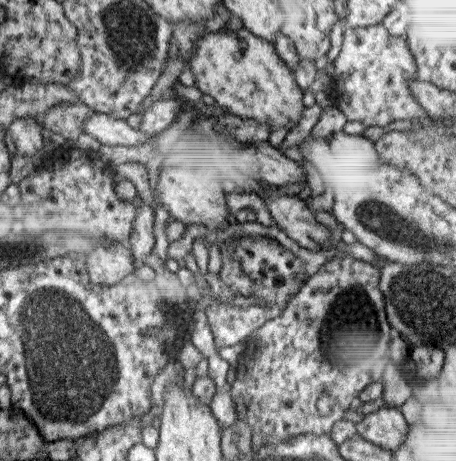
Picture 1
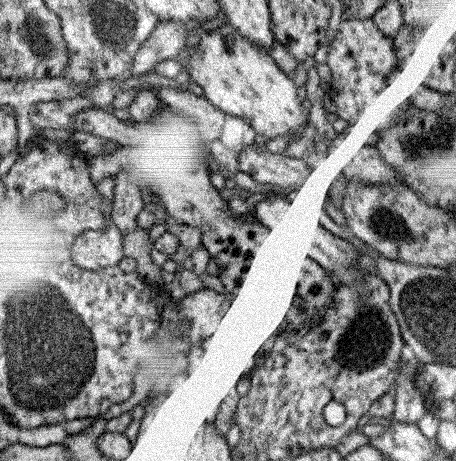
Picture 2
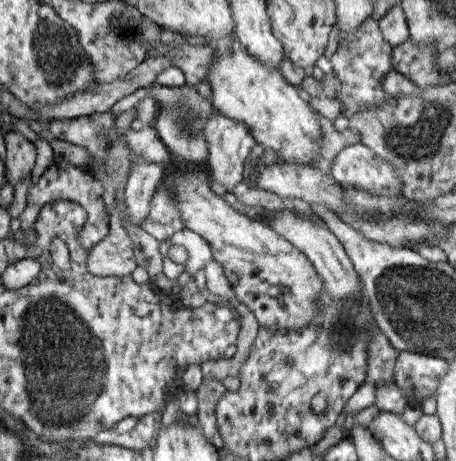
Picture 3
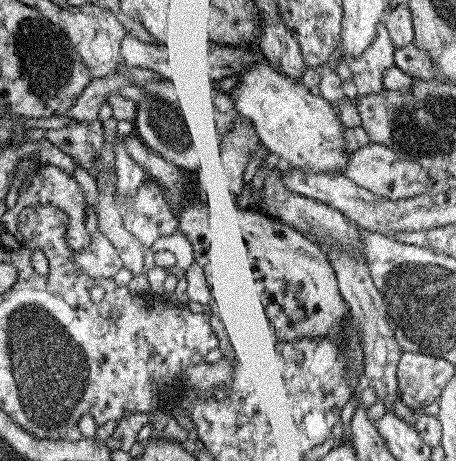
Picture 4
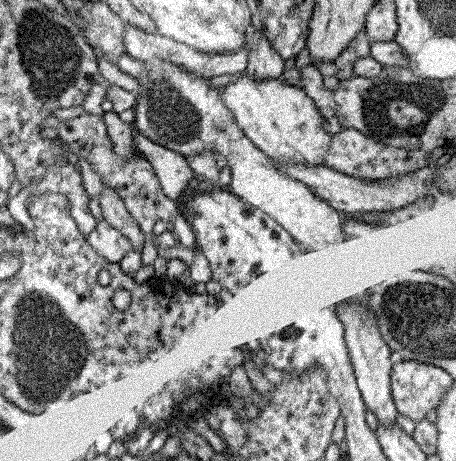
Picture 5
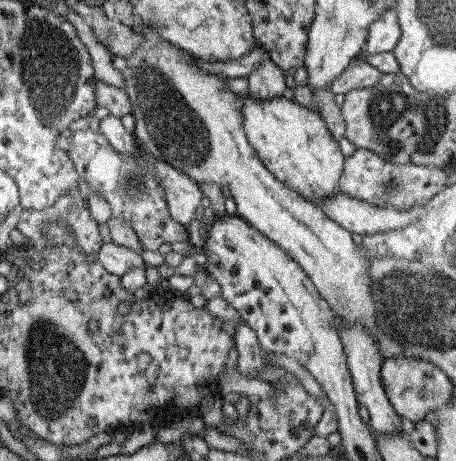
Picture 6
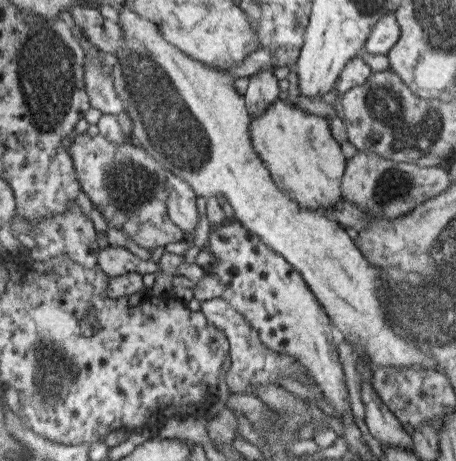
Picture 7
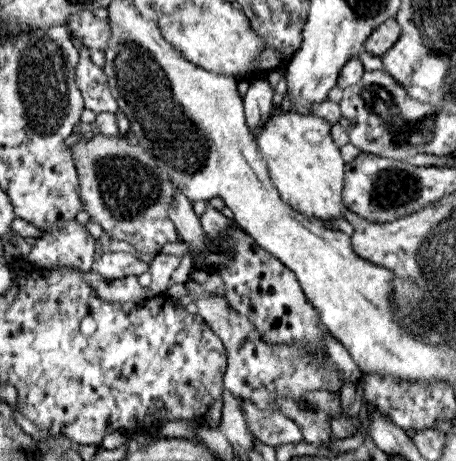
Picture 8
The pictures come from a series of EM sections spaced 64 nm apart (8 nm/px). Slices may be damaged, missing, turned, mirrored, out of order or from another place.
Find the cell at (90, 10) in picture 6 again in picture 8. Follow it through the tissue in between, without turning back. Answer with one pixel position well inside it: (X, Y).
(93, 33)

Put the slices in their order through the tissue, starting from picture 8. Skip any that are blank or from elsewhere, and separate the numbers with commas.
8, 7, 6, 5, 4, 3, 2, 1

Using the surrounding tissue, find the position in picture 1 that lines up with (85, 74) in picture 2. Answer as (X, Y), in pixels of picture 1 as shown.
(101, 85)

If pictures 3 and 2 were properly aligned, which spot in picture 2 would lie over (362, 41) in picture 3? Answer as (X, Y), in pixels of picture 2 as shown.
(355, 37)

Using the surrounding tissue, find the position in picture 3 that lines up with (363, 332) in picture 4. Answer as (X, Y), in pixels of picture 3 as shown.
(352, 334)

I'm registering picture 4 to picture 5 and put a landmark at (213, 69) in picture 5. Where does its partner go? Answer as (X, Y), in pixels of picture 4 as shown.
(233, 69)

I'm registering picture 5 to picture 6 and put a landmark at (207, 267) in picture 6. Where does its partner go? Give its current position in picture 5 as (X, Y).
(197, 249)

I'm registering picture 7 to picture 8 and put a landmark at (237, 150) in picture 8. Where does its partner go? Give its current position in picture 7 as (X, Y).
(237, 150)

